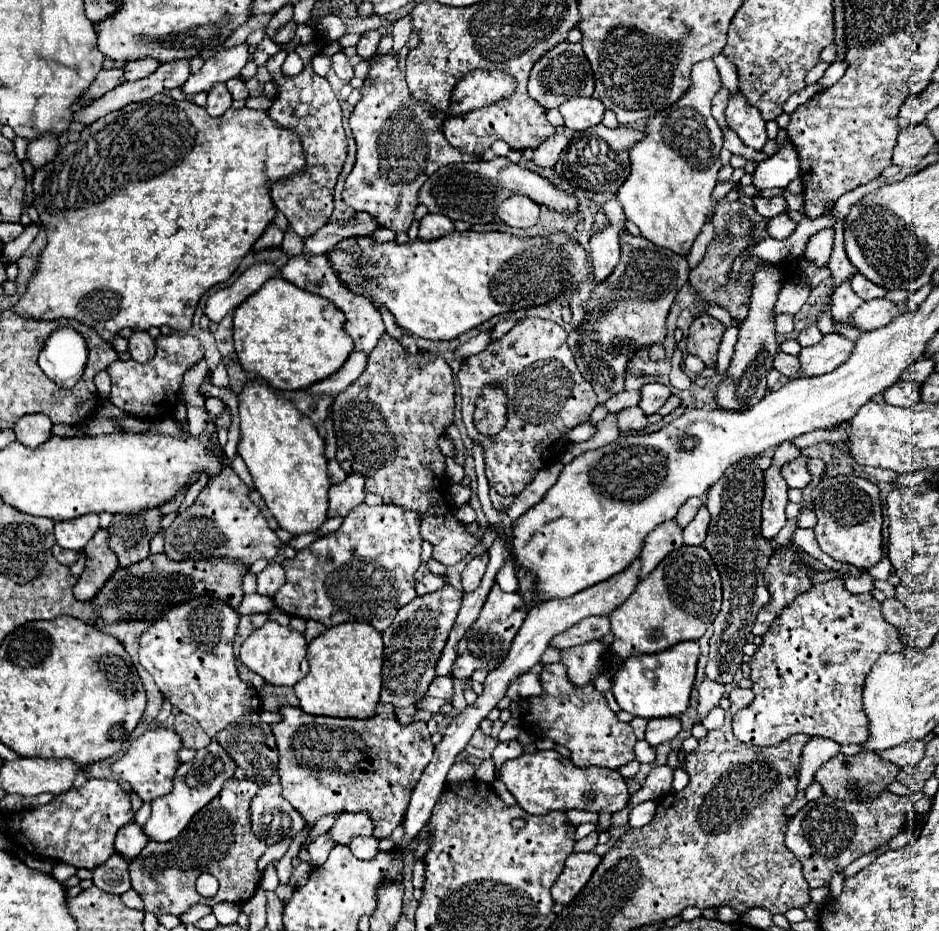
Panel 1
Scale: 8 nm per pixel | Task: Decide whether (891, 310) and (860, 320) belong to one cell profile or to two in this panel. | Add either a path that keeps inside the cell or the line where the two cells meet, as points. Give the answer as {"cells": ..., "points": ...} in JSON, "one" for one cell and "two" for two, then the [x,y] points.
{"cells":"one","points":[[875,320]]}

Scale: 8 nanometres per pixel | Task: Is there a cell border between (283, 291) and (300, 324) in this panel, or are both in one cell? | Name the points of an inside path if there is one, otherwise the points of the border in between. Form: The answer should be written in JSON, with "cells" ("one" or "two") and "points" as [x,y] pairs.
{"cells":"one","points":[[303,307]]}

